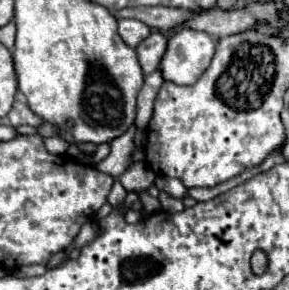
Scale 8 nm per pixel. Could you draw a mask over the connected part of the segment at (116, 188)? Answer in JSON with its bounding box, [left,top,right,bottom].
[107,181,127,207]

